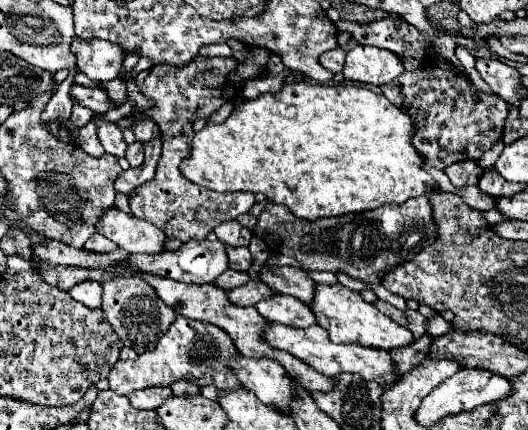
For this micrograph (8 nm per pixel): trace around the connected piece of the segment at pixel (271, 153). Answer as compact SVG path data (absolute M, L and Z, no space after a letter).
M300 81L300 83L286 85L280 93L264 93L258 99L244 101L242 105L234 107L232 115L224 123L208 121L206 127L194 135L192 153L190 153L190 159L182 165L182 173L192 183L208 187L212 191L220 191L220 193L224 193L224 191L264 193L272 203L286 205L296 217L310 219L310 221L320 219L320 217L338 217L338 215L346 215L346 213L362 213L362 211L378 209L386 203L402 205L410 197L424 195L424 193L434 191L438 187L436 181L432 181L430 175L424 171L424 157L412 145L412 135L414 135L412 131L414 131L412 117L408 117L408 113L404 109L392 105L382 93L374 93L374 91L370 91L366 87L358 87L358 85L320 85L320 83L302 83Z

